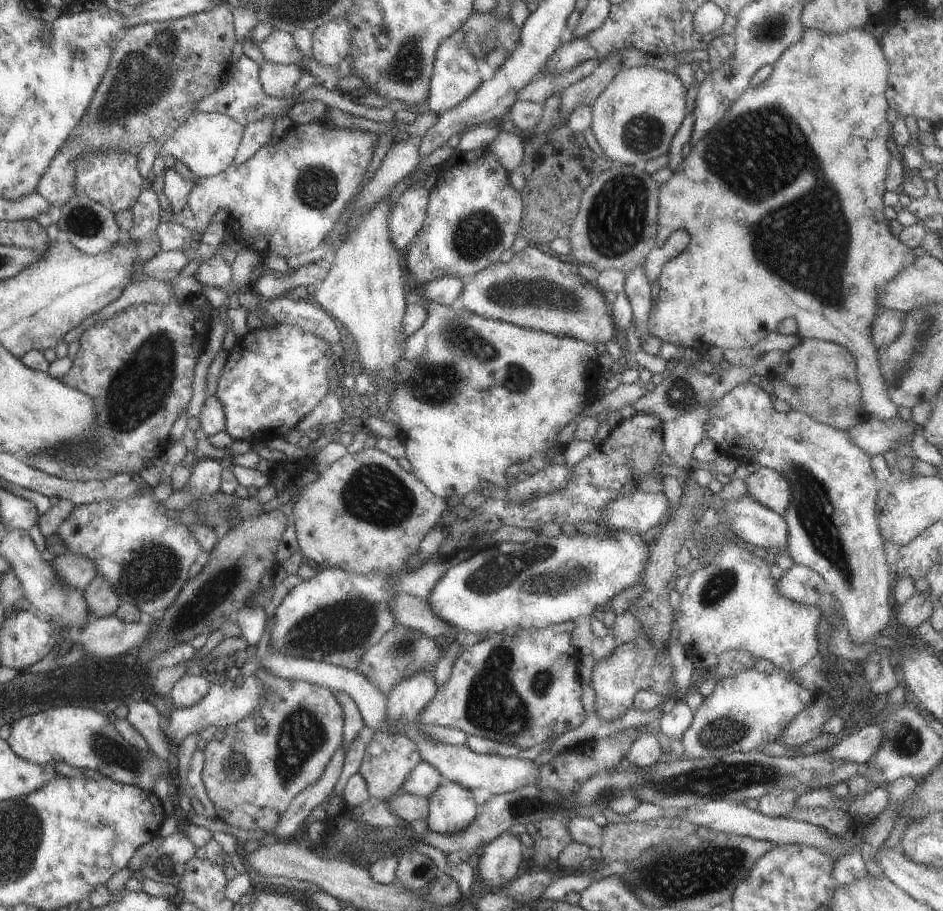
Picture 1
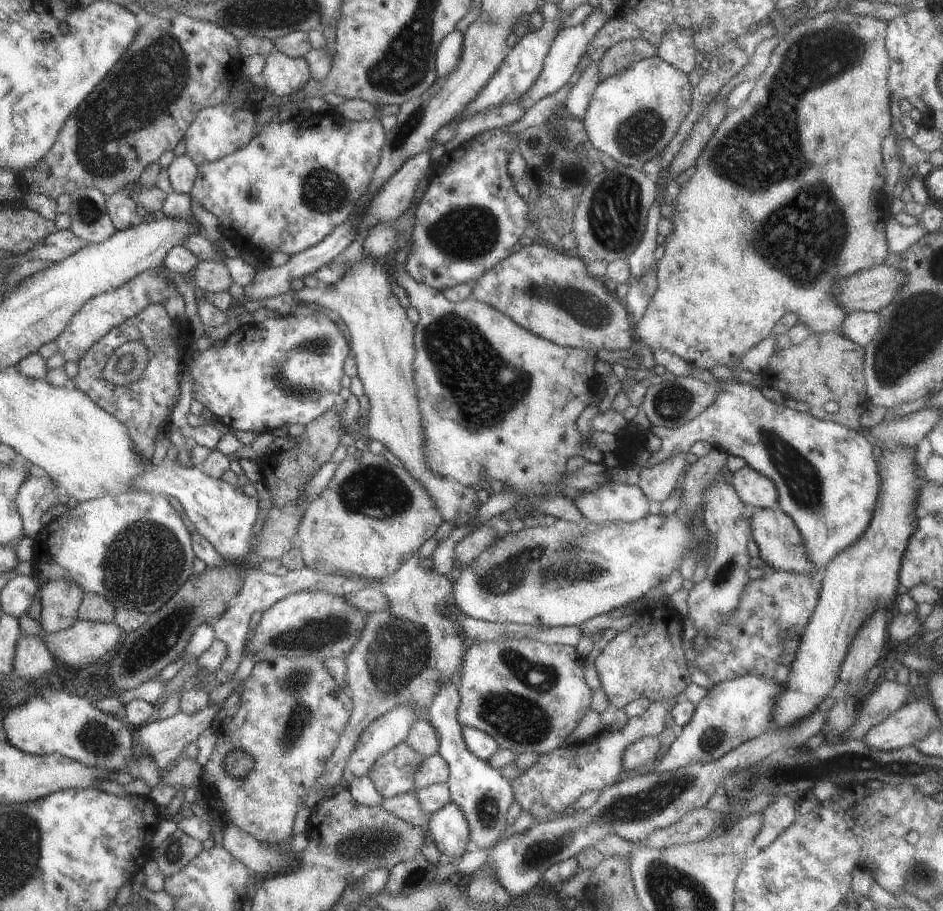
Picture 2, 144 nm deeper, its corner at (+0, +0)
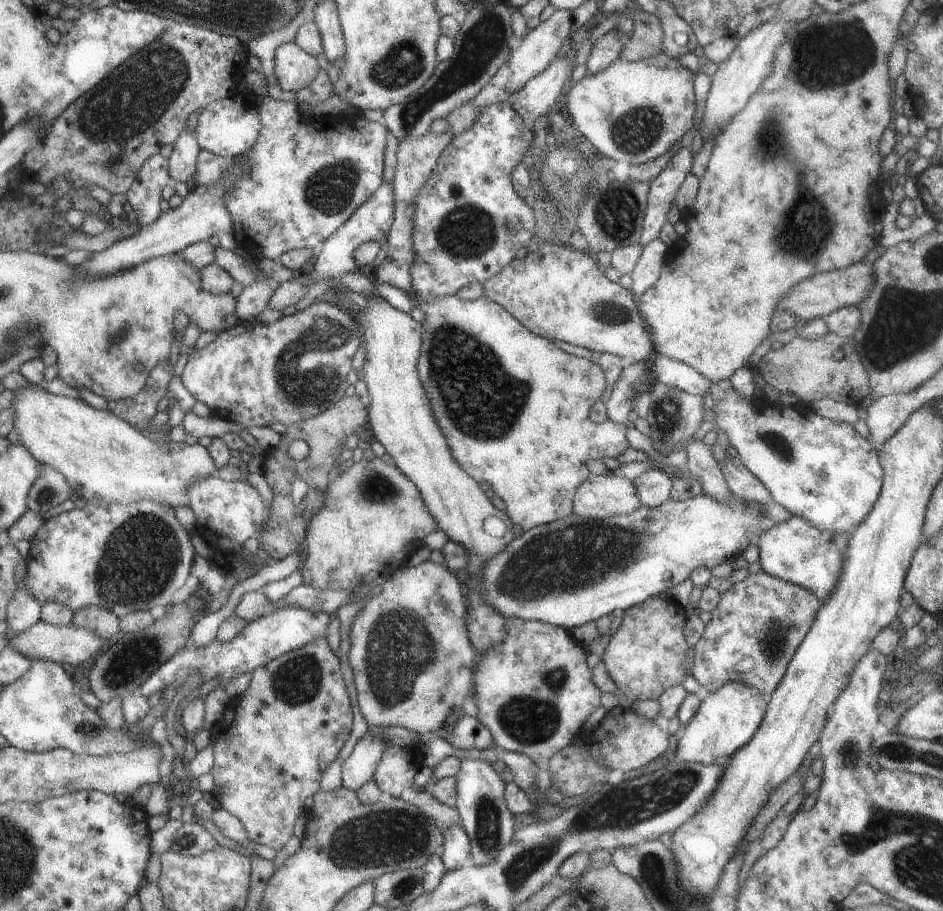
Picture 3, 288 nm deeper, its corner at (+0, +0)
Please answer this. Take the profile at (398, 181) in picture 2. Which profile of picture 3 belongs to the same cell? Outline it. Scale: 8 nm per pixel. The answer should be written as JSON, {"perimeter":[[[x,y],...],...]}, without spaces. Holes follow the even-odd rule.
{"perimeter":[[[383,180],[375,192],[371,194],[371,198],[361,204],[353,214],[351,218],[331,236],[323,242],[323,250],[319,252],[317,256],[317,262],[313,262],[309,270],[311,274],[311,280],[313,282],[319,282],[323,278],[331,278],[331,280],[337,280],[341,278],[345,272],[357,272],[361,270],[357,266],[357,262],[353,260],[355,256],[355,250],[365,244],[365,242],[371,242],[371,240],[377,240],[377,242],[383,242],[387,236],[389,236],[389,228],[391,228],[391,222],[393,222],[393,212],[395,212],[395,194],[393,194],[393,182],[389,180]]]}

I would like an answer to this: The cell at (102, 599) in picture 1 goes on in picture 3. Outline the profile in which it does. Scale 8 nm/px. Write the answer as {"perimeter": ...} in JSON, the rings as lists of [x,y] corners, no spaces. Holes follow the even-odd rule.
{"perimeter":[[[83,606],[73,614],[73,626],[91,628],[105,640],[109,640],[119,630],[119,618],[101,606]]]}

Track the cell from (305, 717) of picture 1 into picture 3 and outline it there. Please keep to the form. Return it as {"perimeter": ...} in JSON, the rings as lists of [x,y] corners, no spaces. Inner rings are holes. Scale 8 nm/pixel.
{"perimeter":[[[325,638],[281,654],[265,666],[255,668],[251,672],[251,682],[241,696],[237,696],[221,720],[209,728],[209,742],[213,748],[213,766],[209,770],[213,792],[209,800],[215,800],[219,810],[225,810],[241,822],[249,842],[263,844],[275,852],[281,850],[281,846],[293,836],[293,822],[319,792],[321,774],[339,756],[339,750],[351,732],[351,718],[339,662],[331,654]]]}

